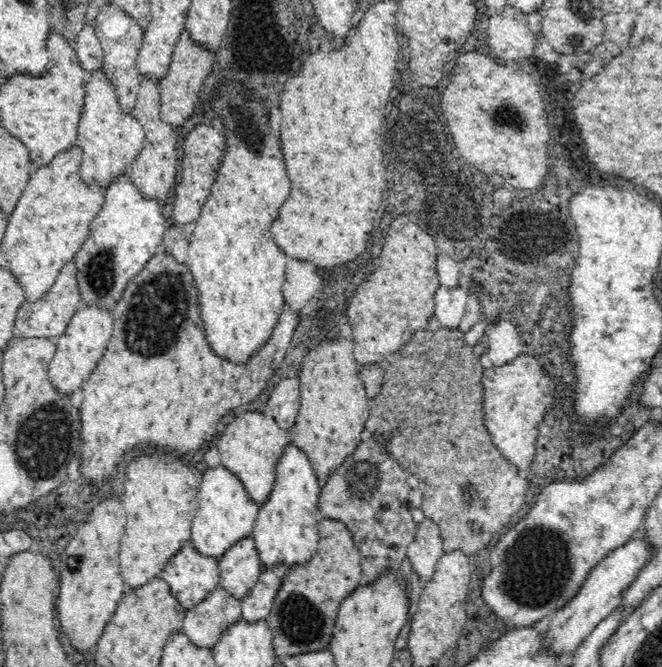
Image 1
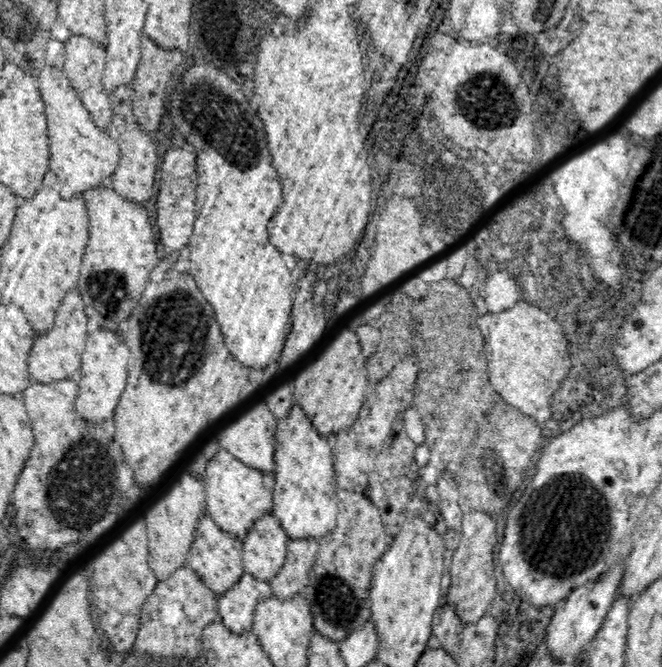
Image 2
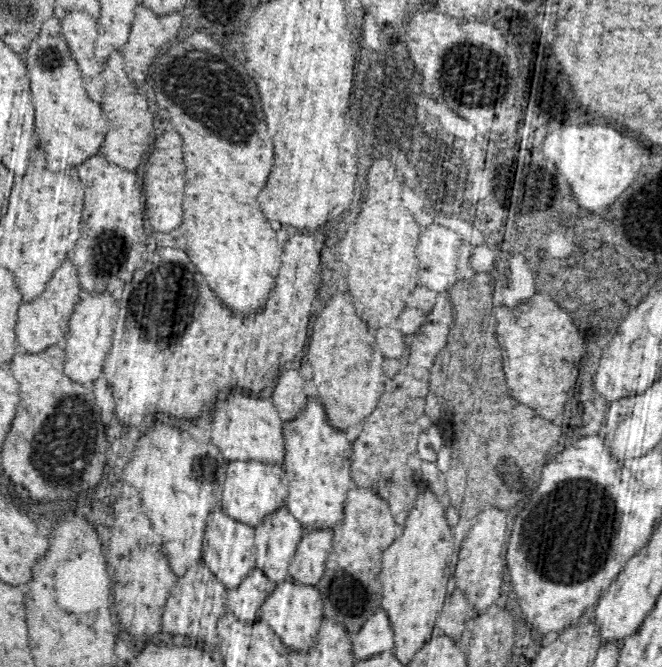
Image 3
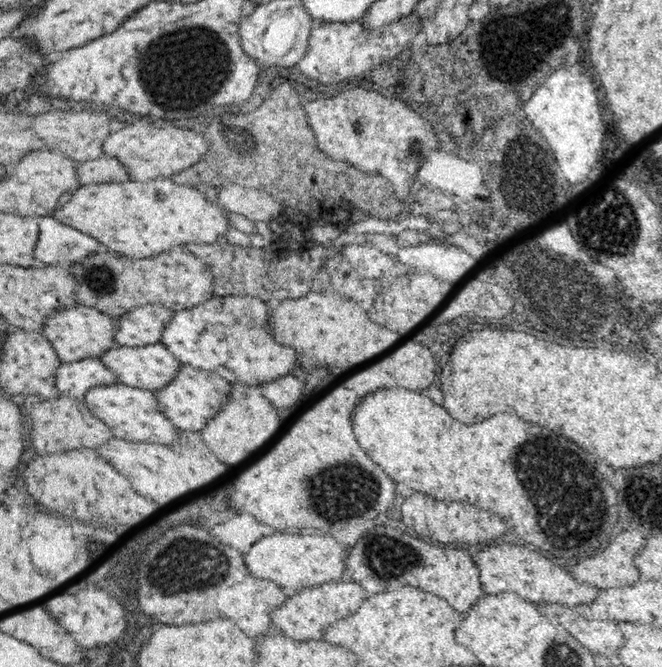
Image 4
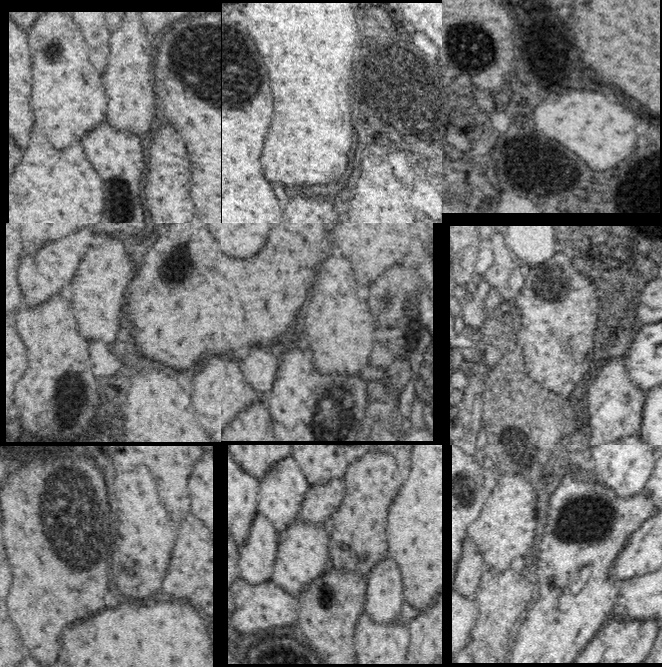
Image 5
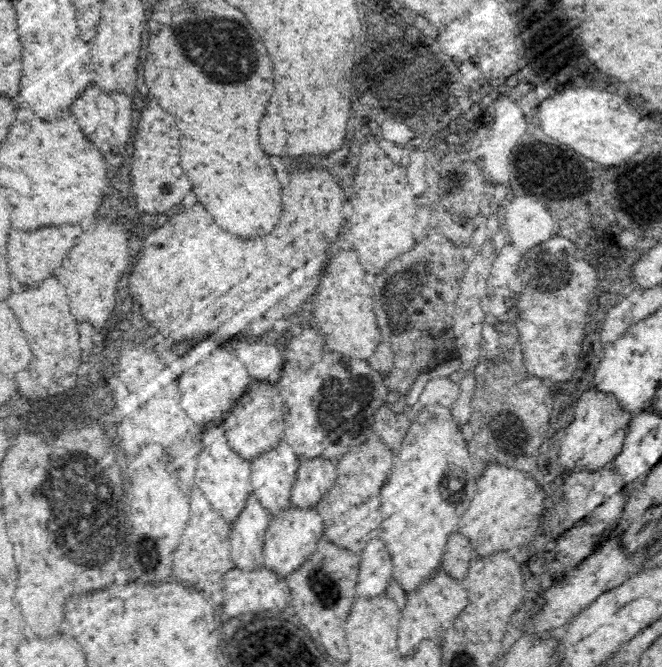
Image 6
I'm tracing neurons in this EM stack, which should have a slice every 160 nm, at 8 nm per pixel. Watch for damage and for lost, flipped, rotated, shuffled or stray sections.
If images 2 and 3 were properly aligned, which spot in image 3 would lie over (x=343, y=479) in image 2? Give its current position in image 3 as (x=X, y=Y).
(x=355, y=493)

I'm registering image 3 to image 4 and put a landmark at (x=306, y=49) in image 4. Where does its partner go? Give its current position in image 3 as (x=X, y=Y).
(x=613, y=413)

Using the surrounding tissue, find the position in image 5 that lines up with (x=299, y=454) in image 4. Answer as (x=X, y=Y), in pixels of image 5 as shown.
(x=200, y=327)

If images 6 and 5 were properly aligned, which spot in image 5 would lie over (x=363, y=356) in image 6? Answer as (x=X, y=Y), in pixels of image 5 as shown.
(x=354, y=351)

